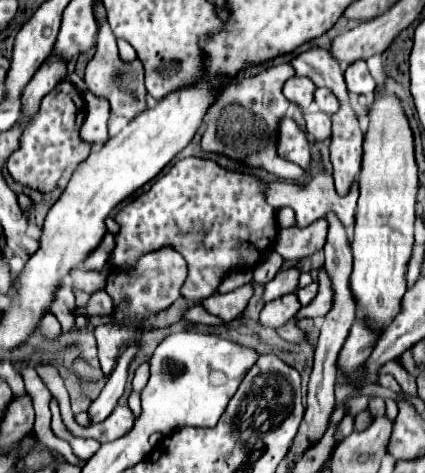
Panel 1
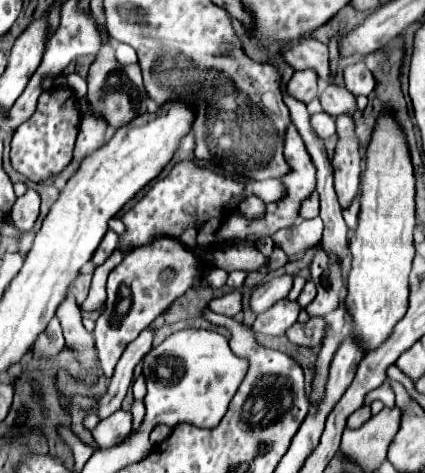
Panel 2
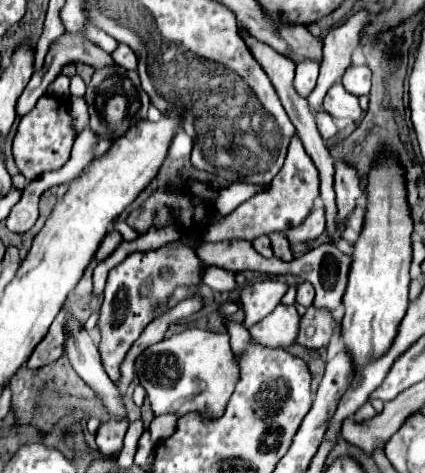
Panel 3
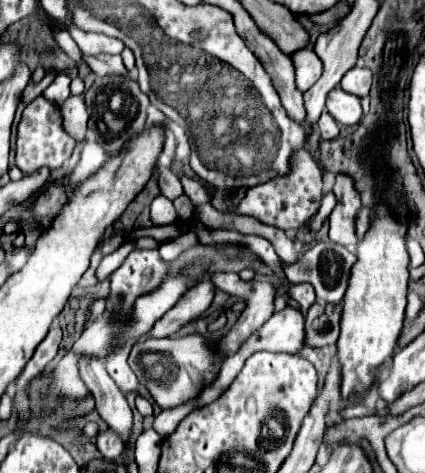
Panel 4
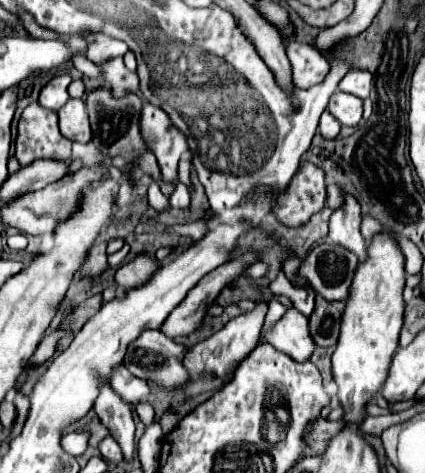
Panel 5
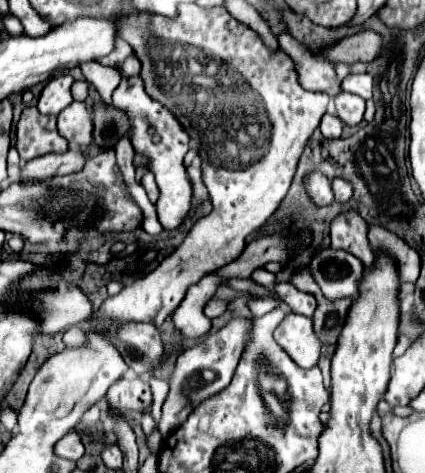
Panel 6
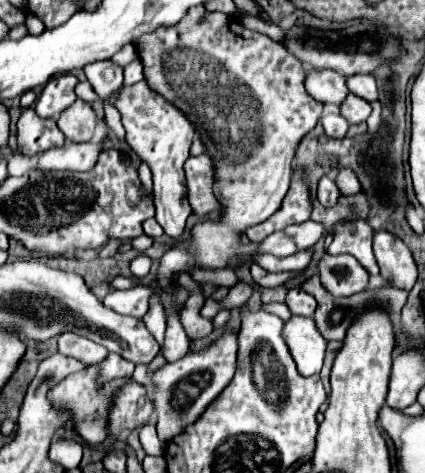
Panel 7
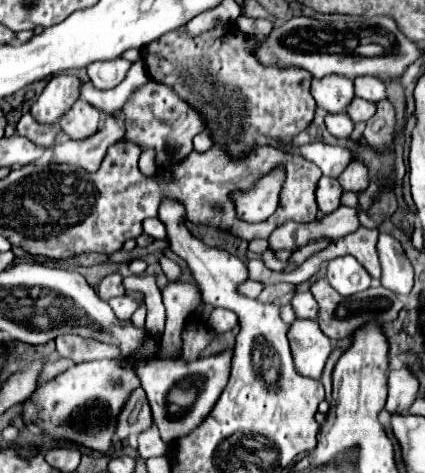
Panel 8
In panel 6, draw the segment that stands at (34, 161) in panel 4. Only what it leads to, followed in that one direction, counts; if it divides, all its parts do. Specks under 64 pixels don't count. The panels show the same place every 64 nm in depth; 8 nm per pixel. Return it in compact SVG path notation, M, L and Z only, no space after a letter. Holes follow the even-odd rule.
M26 106L16 126L16 150L24 162L50 154L66 152L68 140L58 134L56 116L44 116L38 108Z

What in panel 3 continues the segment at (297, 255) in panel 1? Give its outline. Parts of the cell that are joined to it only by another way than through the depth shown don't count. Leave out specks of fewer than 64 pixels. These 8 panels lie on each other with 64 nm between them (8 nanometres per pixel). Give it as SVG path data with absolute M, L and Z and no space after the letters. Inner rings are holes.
M316 208L300 226L286 230L286 238L288 238L290 246L294 246L298 242L308 242L308 240L318 238L324 232L324 226L326 226L324 212L320 212L320 208Z

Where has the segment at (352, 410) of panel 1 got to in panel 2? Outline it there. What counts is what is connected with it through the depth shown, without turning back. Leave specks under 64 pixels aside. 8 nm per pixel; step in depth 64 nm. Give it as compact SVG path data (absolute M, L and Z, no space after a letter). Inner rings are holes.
M382 384L380 388L368 392L365 396L364 405L370 406L374 400L382 400L384 406L392 408L394 406L394 392L392 392L392 388L388 384Z

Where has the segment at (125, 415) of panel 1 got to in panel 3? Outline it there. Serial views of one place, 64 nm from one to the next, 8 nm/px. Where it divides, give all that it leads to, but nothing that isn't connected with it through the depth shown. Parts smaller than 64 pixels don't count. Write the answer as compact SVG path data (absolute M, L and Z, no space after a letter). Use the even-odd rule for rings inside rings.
M110 418L100 424L96 432L96 444L98 450L104 456L112 456L122 450L122 440L128 430L128 418Z

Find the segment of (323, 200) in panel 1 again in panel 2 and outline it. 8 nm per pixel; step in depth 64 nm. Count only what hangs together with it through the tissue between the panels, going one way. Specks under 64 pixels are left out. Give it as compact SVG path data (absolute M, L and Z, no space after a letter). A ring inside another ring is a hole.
M260 180L260 182L252 182L252 194L256 194L258 198L262 198L264 202L276 202L284 196L284 186L280 180ZM314 190L310 194L310 198L306 198L304 202L300 202L300 220L308 220L308 218L314 218L318 216L318 192ZM354 196L352 204L350 204L346 210L342 210L342 216L344 216L344 220L346 220L346 226L348 226L350 230L354 230L354 228L356 228L358 210L360 210L360 202L358 202L358 196Z

